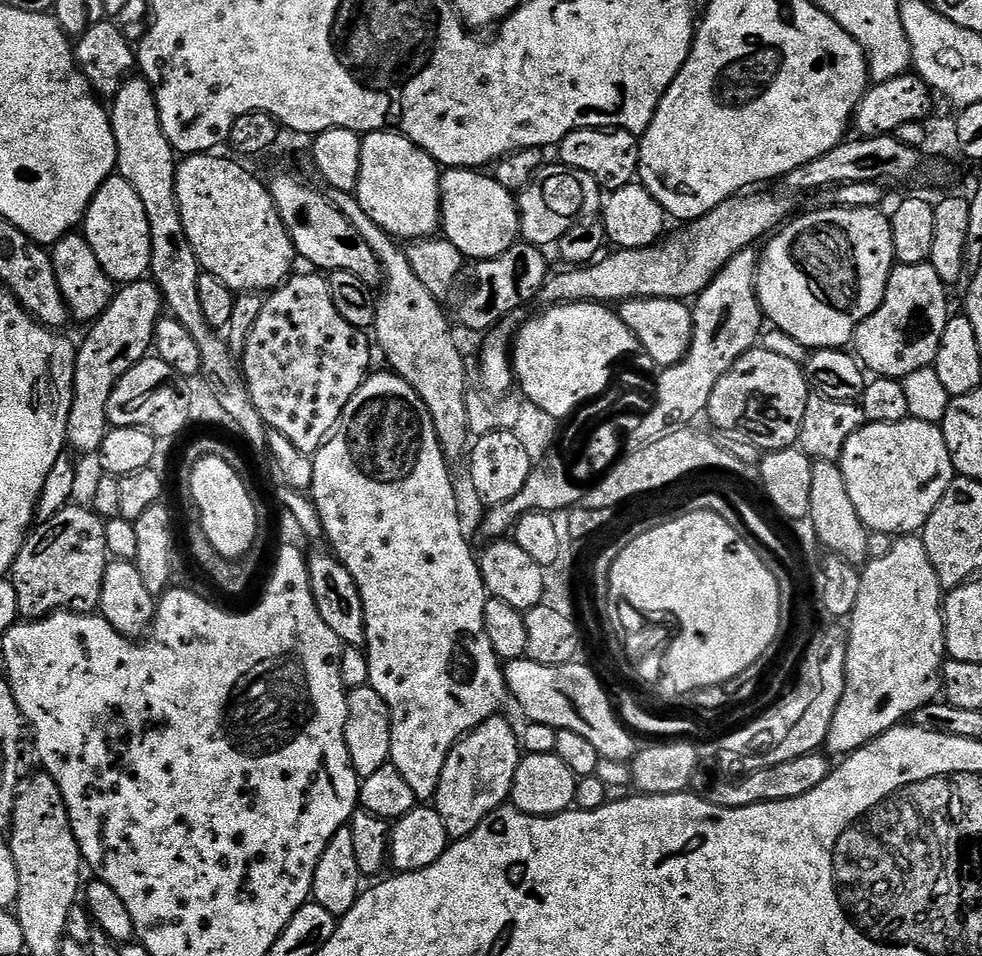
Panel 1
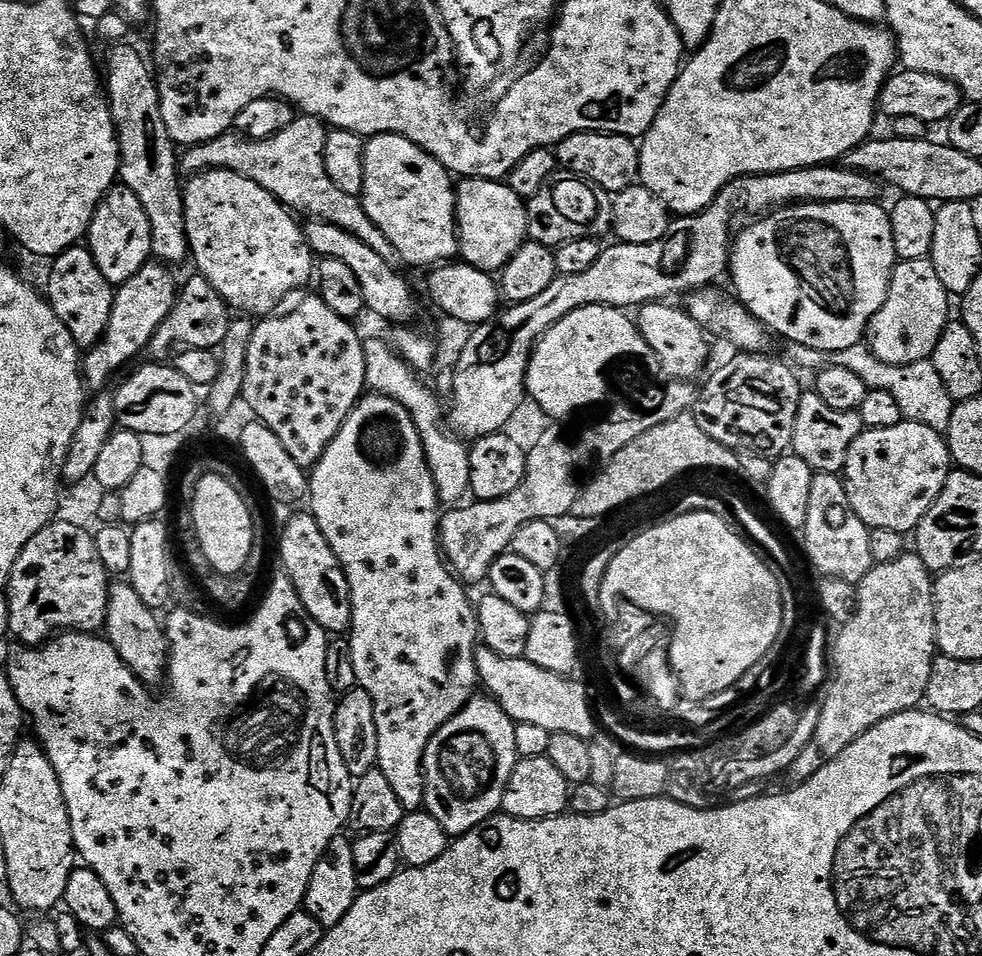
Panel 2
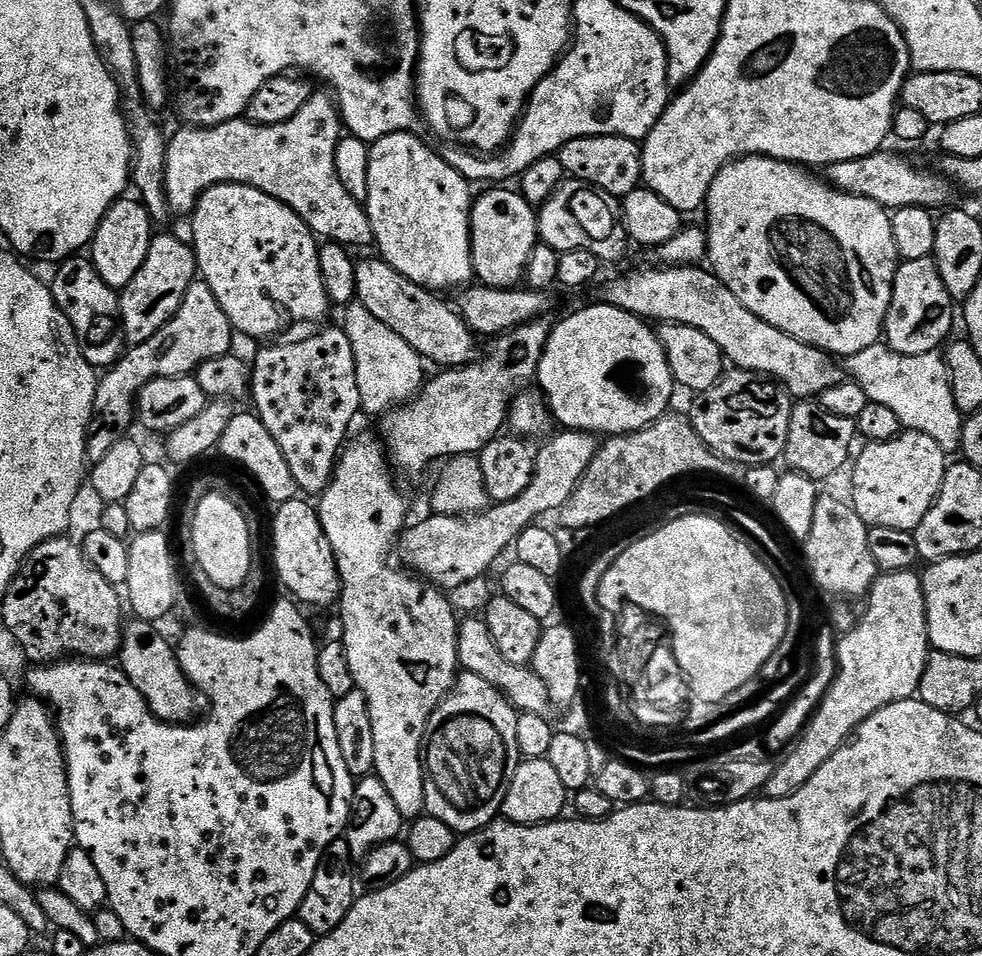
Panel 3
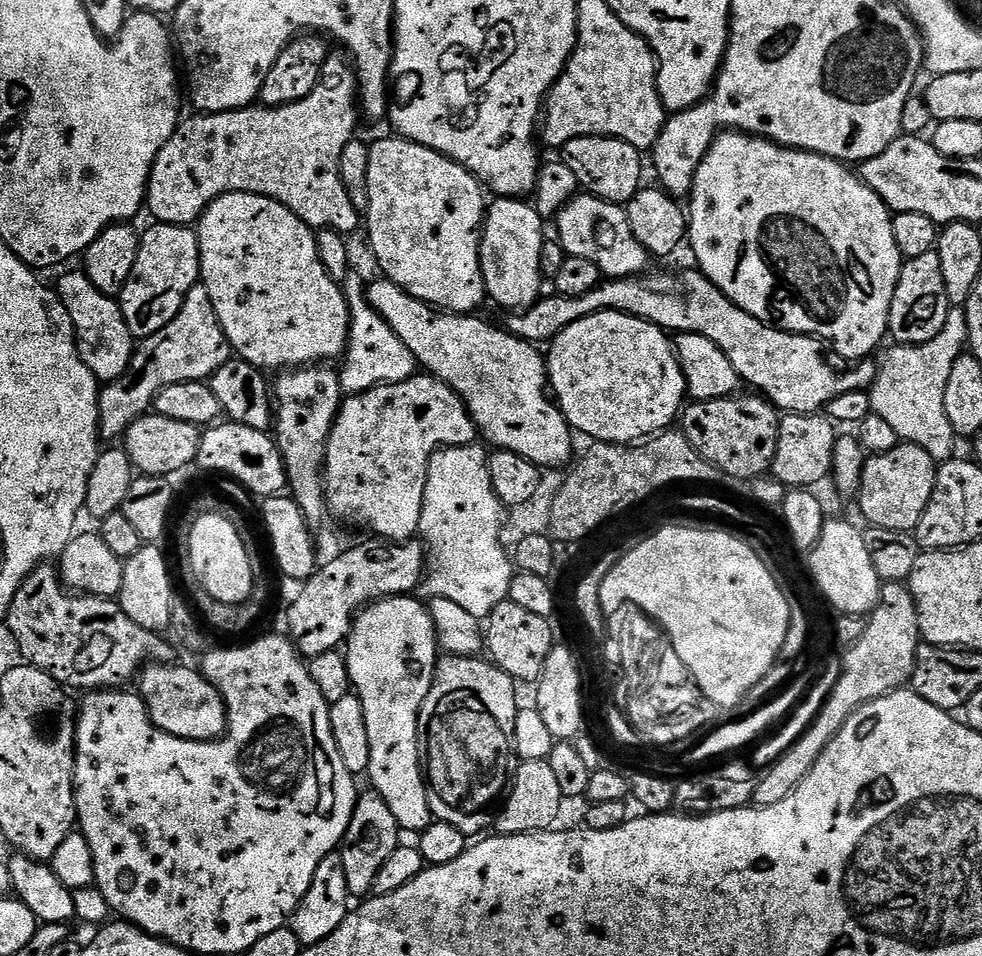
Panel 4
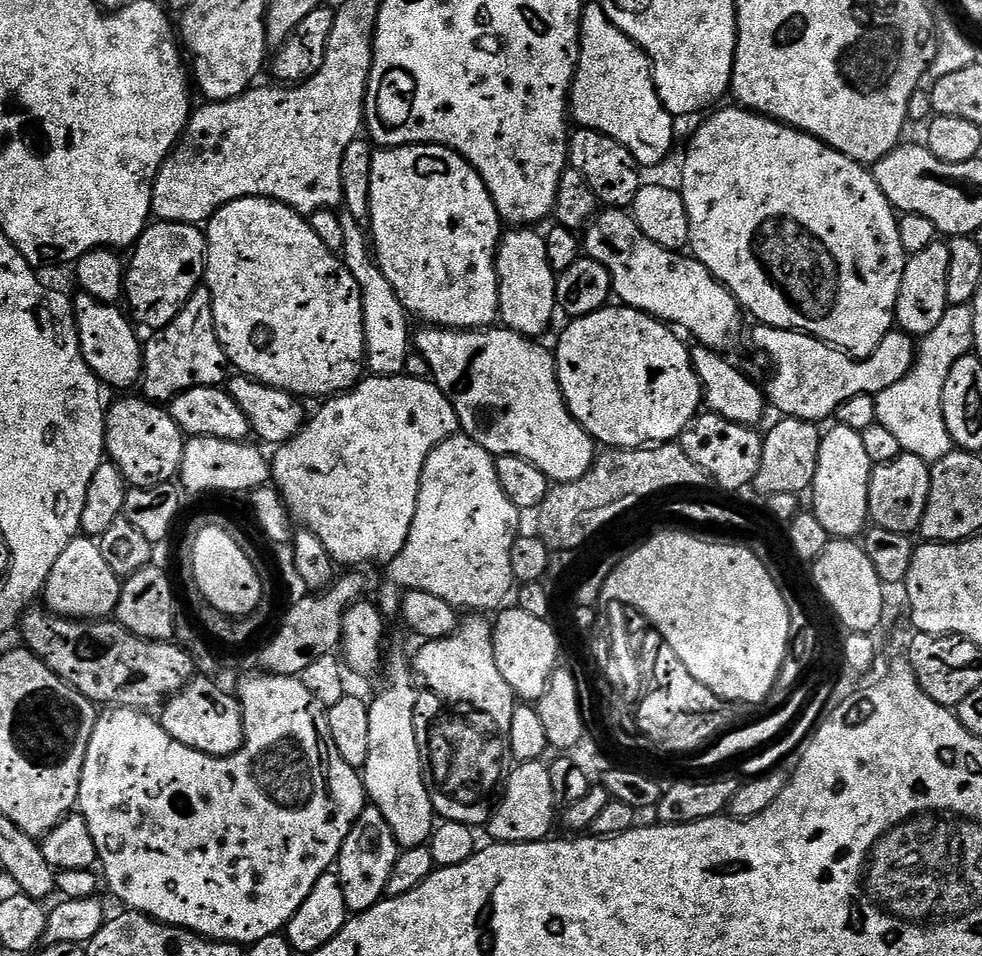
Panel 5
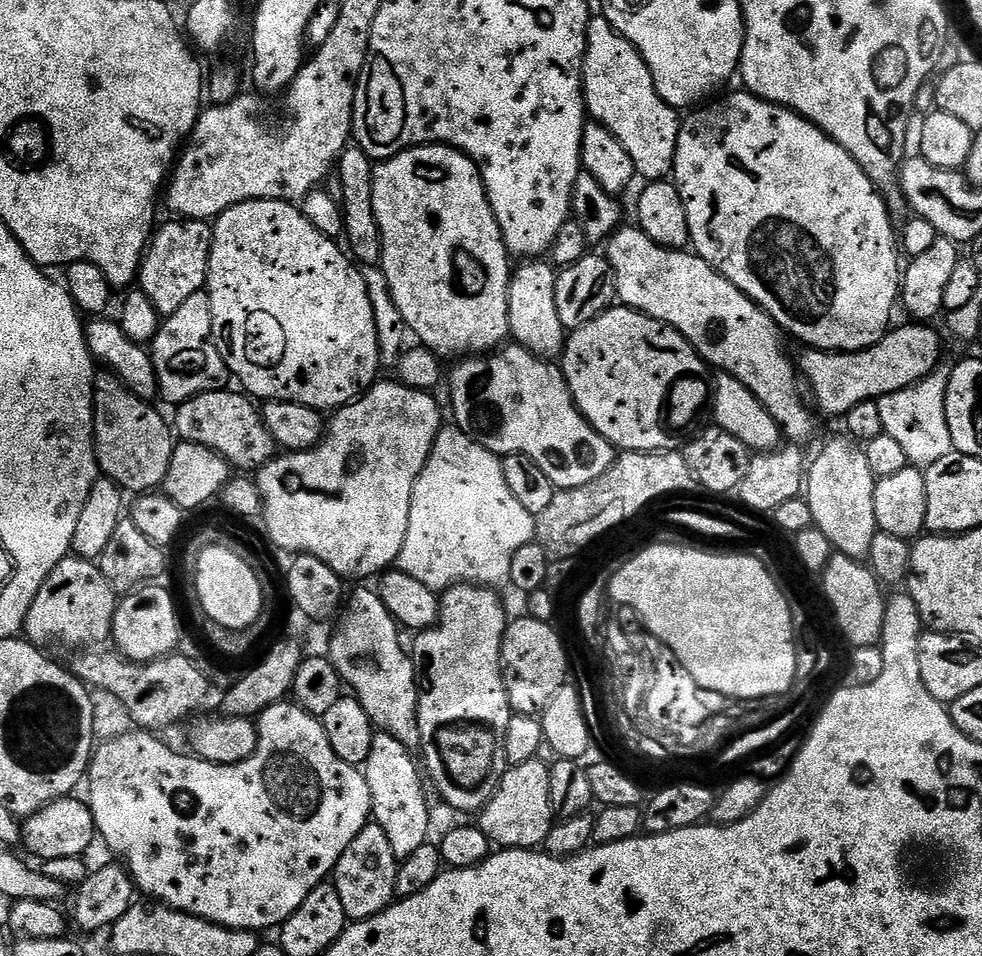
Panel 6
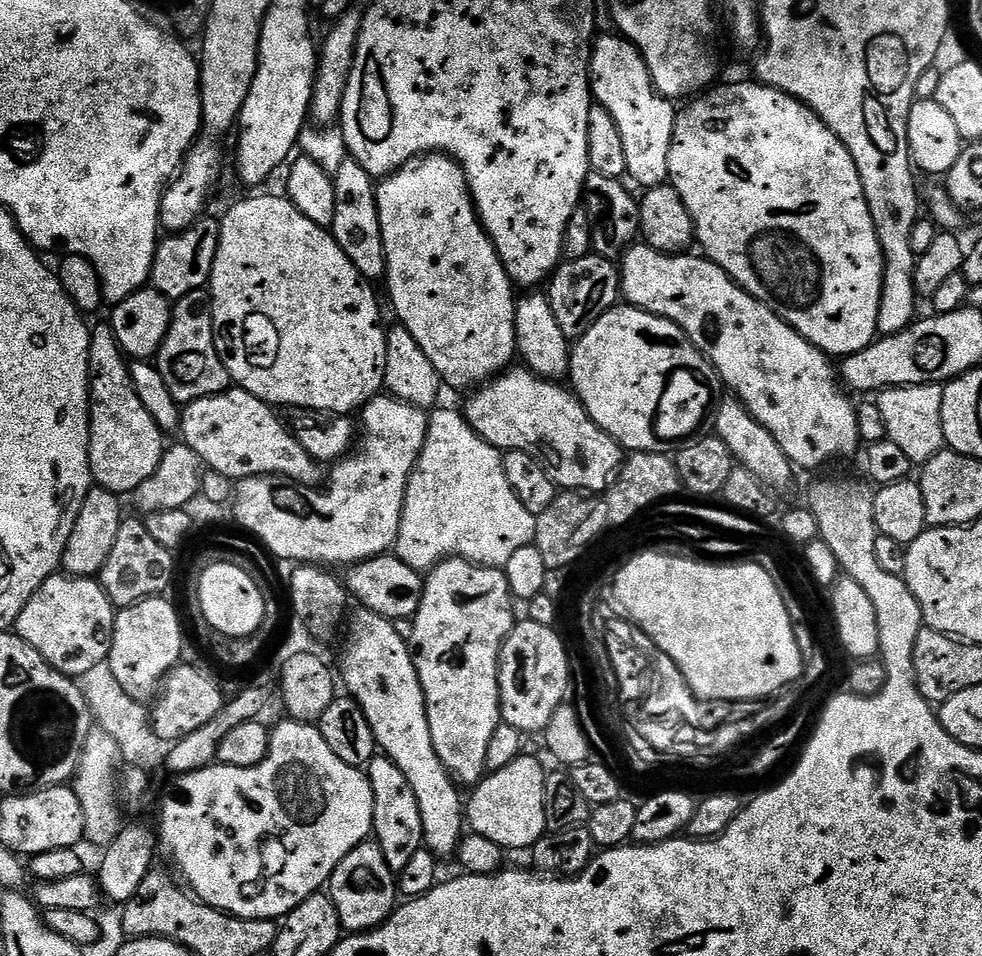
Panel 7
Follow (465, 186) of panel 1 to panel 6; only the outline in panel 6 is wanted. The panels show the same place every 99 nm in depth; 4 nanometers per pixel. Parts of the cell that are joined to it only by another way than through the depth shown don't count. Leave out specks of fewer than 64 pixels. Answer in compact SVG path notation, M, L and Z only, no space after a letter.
M532 258L520 269L511 273L508 282L508 330L511 339L530 350L535 356L556 358L563 353L566 329L558 318L558 306L554 306L554 286L557 269L540 258Z

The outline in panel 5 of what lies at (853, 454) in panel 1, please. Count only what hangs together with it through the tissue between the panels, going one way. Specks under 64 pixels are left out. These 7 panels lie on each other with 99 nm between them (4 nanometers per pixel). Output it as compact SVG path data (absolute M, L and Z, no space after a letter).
M901 454L894 462L875 465L870 478L868 518L875 527L894 530L894 534L912 534L919 529L930 498L932 470L922 458Z

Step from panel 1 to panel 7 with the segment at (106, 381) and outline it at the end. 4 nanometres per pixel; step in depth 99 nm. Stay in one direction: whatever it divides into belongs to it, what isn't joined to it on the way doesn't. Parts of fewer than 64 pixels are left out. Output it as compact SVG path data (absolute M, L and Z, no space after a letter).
M201 218L182 232L165 235L157 243L150 284L169 302L181 300L191 292L201 291L212 279L212 267L220 241L220 220L208 219Z

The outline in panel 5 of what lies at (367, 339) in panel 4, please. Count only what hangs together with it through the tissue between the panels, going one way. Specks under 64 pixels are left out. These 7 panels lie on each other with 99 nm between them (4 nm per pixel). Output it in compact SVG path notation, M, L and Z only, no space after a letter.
M341 207L337 211L337 216L339 218L339 222L341 223L342 235L345 237L345 241L343 242L343 250L341 252L343 262L348 270L350 270L352 276L354 276L354 280L358 282L359 288L362 290L362 306L363 306L363 334L364 334L364 345L365 345L365 365L367 369L373 374L377 376L394 376L394 375L401 375L405 371L405 364L408 360L408 348L410 352L410 347L412 344L412 329L410 330L408 326L408 320L410 321L409 313L406 312L405 308L401 304L401 300L394 294L393 287L390 286L389 280L386 278L384 274L382 274L379 265L376 263L375 259L373 258L370 244L368 241L367 233L363 228L363 225L357 222L357 219L354 218L354 214L351 214L350 210L345 207Z

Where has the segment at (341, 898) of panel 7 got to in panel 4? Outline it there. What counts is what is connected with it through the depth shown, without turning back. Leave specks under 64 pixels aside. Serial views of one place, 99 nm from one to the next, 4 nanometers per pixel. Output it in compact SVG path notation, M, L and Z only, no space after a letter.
M375 790L367 791L361 791L356 797L356 809L344 835L347 843L343 845L342 851L339 853L342 858L342 866L346 866L346 884L349 897L352 898L364 898L371 893L374 878L378 878L378 870L382 870L386 858L390 858L390 854L394 854L394 850L399 848L402 843L402 830L394 818L394 814L390 812L390 806L386 806L386 802L382 802L382 798Z

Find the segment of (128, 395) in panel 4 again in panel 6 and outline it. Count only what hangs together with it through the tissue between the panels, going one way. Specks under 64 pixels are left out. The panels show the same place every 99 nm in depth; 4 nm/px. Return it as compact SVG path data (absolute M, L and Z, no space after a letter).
M207 291L190 294L190 298L174 310L174 314L166 317L157 328L155 338L150 341L150 355L158 378L159 395L165 396L172 406L185 404L198 394L218 392L229 387L228 367L212 340L212 311Z

